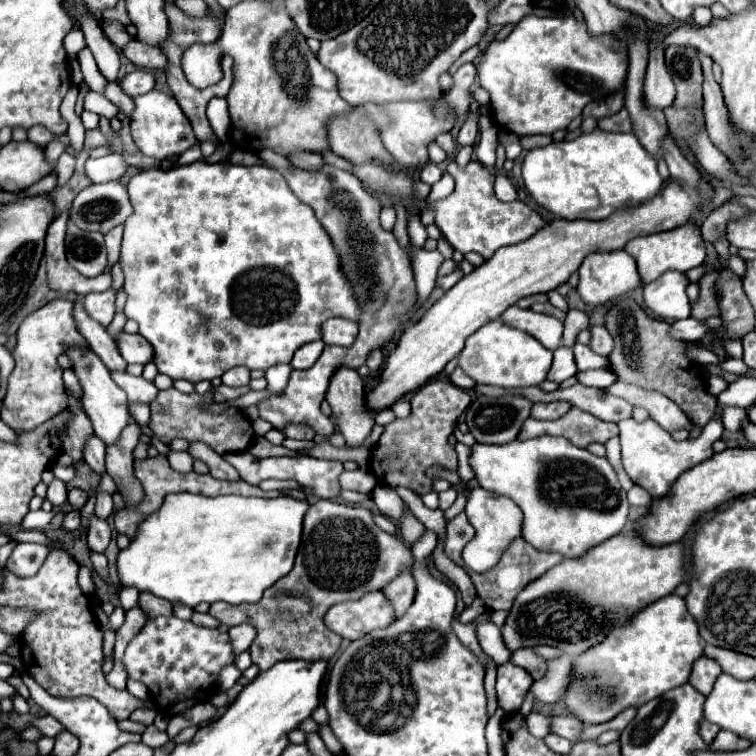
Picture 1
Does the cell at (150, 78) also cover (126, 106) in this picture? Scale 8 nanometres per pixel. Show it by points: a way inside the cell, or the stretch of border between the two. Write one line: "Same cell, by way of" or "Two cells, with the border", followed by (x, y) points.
Two cells, with the border (118, 81), (121, 85), (121, 88), (124, 90), (124, 93), (126, 93), (126, 95), (129, 95), (132, 98)

